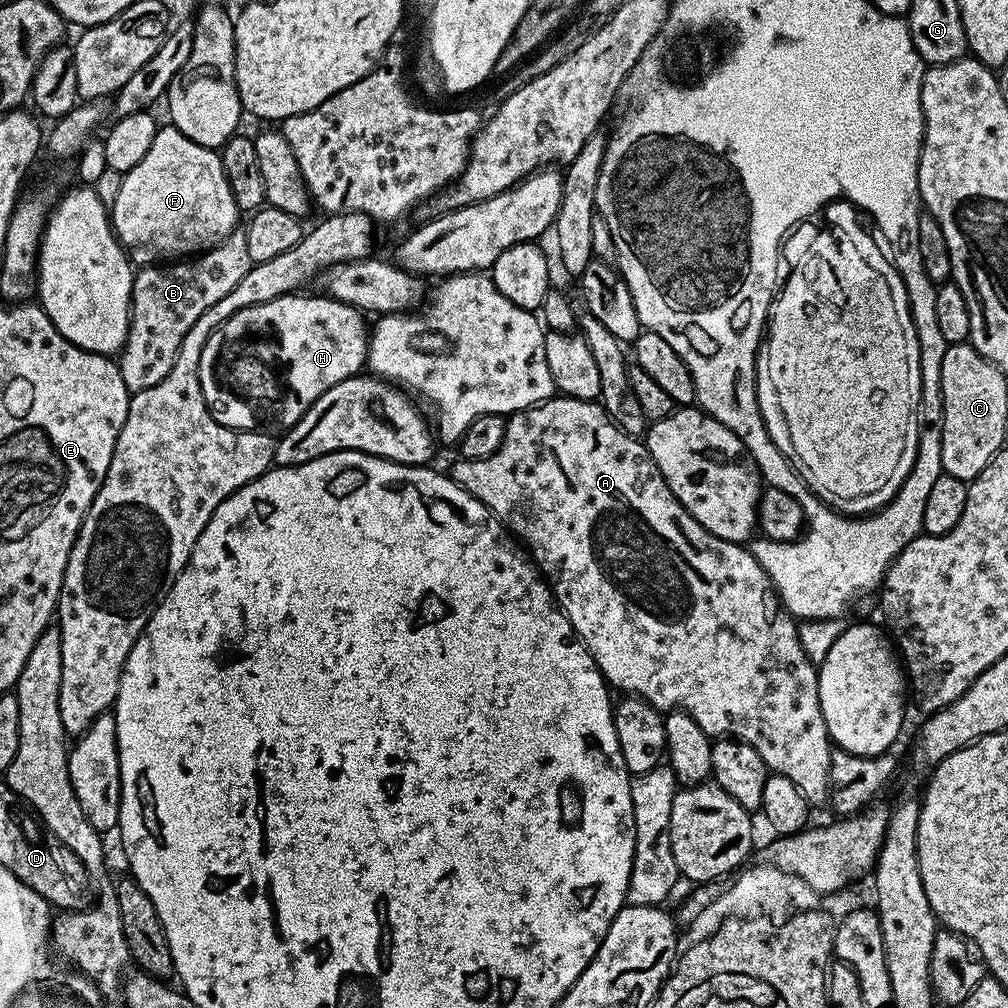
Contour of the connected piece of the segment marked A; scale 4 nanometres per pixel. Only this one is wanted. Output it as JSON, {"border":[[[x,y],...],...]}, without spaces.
{"border":[[[560,394],[544,401],[543,404],[533,404],[521,412],[511,413],[507,422],[506,438],[502,438],[502,446],[498,446],[494,454],[481,460],[457,459],[456,465],[450,469],[450,475],[458,486],[462,486],[471,496],[481,500],[513,537],[532,547],[531,559],[546,577],[548,587],[552,589],[561,612],[567,616],[572,624],[573,633],[600,667],[605,681],[613,689],[621,688],[621,693],[635,694],[647,704],[653,704],[655,708],[676,709],[690,714],[709,738],[728,737],[745,740],[747,744],[754,746],[754,750],[758,750],[769,773],[790,778],[790,782],[794,782],[794,786],[798,786],[801,794],[808,799],[809,805],[827,805],[830,800],[834,748],[830,743],[826,722],[823,720],[822,706],[819,705],[818,668],[810,662],[810,658],[806,658],[797,621],[784,611],[775,588],[768,581],[766,570],[762,570],[762,566],[752,557],[751,551],[744,544],[723,540],[703,528],[686,511],[682,502],[674,498],[670,486],[666,486],[647,447],[637,437],[626,435],[599,403],[574,400],[571,396]]]}

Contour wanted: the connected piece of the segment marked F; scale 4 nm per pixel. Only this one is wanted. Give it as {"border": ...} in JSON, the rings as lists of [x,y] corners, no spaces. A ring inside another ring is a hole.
{"border":[[[173,126],[157,127],[154,143],[146,150],[146,158],[142,158],[134,170],[123,173],[118,196],[110,209],[112,231],[136,266],[160,266],[206,252],[237,231],[239,216],[242,216],[242,210],[230,190],[219,151],[191,141]]]}

